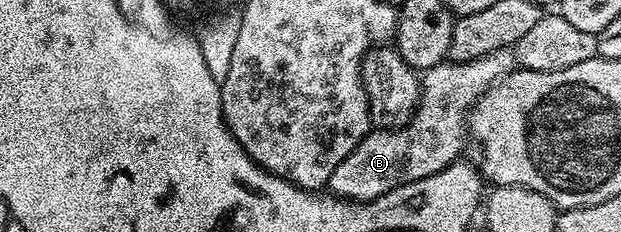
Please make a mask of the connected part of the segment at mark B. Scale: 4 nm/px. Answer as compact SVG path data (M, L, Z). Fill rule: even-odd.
M499 49L488 55L482 55L478 59L469 61L454 61L445 59L423 74L420 87L420 102L417 103L412 115L412 120L403 127L395 129L377 128L370 131L334 167L334 175L330 175L327 188L335 196L346 201L363 201L365 203L386 195L391 189L397 189L405 181L417 181L423 177L429 177L435 173L441 173L447 165L461 156L460 151L466 141L466 130L468 127L468 114L476 100L488 90L489 86L496 84L501 77L513 72L517 68L516 55L512 49Z

